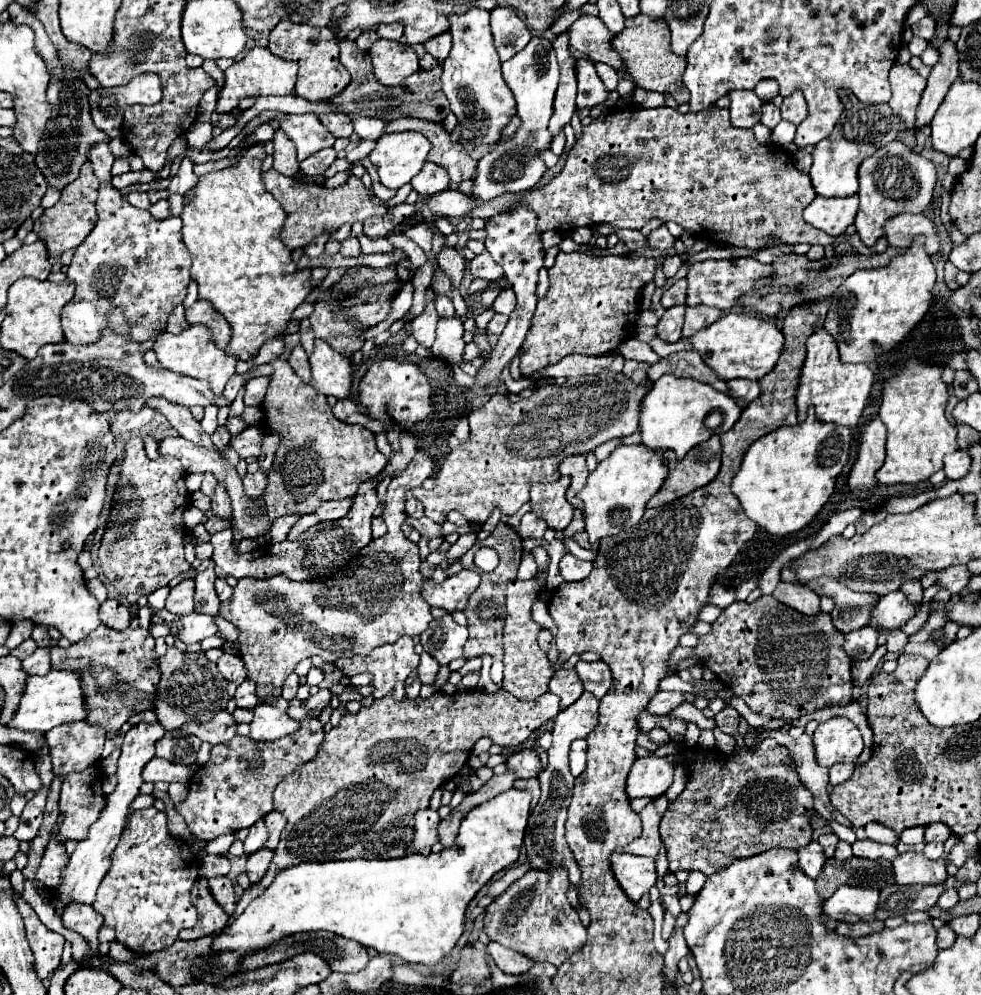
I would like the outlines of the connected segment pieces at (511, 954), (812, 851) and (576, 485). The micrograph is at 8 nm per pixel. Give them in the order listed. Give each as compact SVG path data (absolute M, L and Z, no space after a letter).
M489 943L487 951L495 959L497 967L509 975L523 975L535 965L529 957L523 957L521 953L515 953L515 951L511 951L499 943Z
M811 841L807 847L797 849L797 853L799 853L799 867L803 869L803 873L815 879L825 865L825 855L821 845L817 841Z
M575 455L575 457L563 459L559 471L561 471L561 473L567 473L567 475L571 477L571 485L569 485L569 489L567 489L567 499L569 499L569 503L571 503L575 509L583 511L583 501L579 501L579 499L575 497L575 493L585 485L587 475L589 475L589 471L587 471L587 467L585 467L585 455Z

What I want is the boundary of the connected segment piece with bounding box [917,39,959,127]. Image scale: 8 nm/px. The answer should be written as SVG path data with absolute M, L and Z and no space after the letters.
M947 39L941 43L941 47L937 51L939 51L939 61L937 61L937 65L933 65L933 69L927 77L927 87L923 91L923 97L921 97L921 103L917 109L917 127L931 123L931 119L933 119L937 107L943 103L949 87L959 77L959 71L957 71L959 57L957 57L955 43Z

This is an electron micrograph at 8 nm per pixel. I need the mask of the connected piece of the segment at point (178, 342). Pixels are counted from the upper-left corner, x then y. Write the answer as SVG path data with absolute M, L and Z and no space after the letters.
M189 325L179 335L173 335L169 331L161 333L155 339L153 351L155 351L159 363L165 369L171 369L175 373L181 373L181 375L187 375L187 377L193 377L193 379L207 381L209 387L211 387L211 391L213 393L219 393L219 395L223 393L223 387L229 381L229 377L235 373L237 359L231 357L231 355L227 355L225 351L217 349L213 345L213 341L211 341L211 337L209 337L207 327L203 327L203 325Z

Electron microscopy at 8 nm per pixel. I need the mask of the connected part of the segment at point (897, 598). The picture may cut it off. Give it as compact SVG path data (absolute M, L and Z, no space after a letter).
M893 591L879 599L871 615L871 625L877 629L899 629L909 619L913 619L917 613L933 611L933 605L937 603L935 601L911 603L903 591Z

